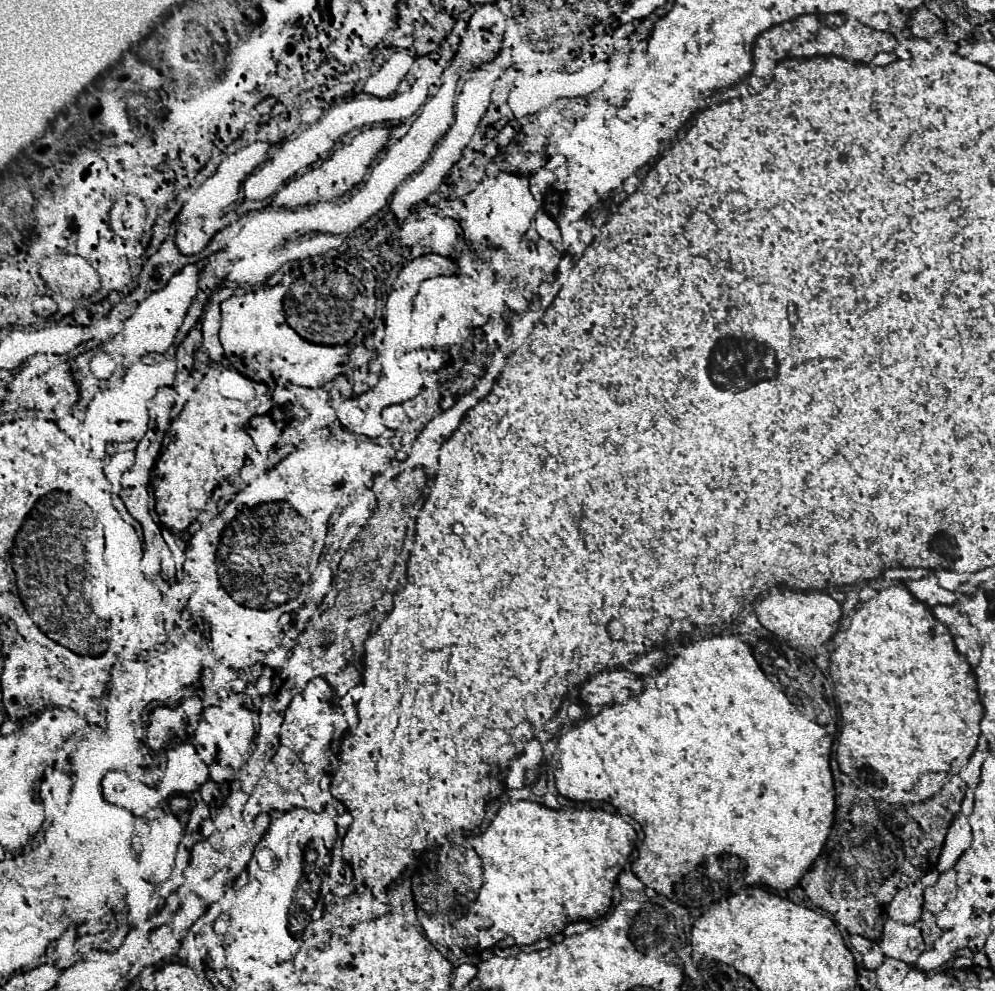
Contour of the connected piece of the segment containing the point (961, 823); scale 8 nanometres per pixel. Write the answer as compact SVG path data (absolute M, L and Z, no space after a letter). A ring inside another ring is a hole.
M957 814L949 824L949 832L947 832L939 862L937 862L937 870L943 872L943 870L953 868L959 862L961 854L969 848L969 844L971 844L971 828L965 816Z

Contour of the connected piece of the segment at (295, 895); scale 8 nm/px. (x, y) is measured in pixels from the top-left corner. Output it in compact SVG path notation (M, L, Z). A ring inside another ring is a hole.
M327 804L323 810L291 808L271 814L271 828L253 853L247 874L259 882L259 892L251 902L237 902L231 910L229 932L237 944L253 946L253 956L267 960L293 960L301 940L311 934L311 924L323 916L327 904L327 874L333 858L333 826L337 808ZM257 863L259 867L257 868ZM291 906L291 908L289 908Z

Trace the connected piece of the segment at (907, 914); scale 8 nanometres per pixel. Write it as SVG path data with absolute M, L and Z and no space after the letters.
M913 882L911 886L903 886L897 890L895 898L889 904L889 918L901 924L915 922L921 916L921 904L923 904L923 884Z

